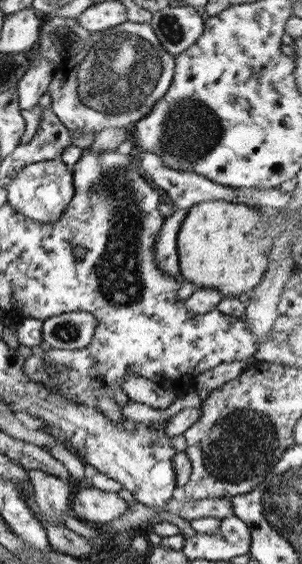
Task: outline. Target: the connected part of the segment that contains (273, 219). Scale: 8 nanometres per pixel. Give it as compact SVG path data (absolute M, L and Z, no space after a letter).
M201 201L187 209L177 231L177 256L183 281L198 289L217 291L222 298L251 293L266 275L273 239L286 225L281 215L265 216L249 206L225 201Z

